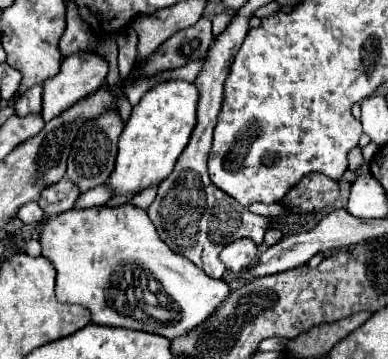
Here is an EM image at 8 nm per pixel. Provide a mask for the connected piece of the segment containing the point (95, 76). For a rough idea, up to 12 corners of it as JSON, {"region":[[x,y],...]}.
{"region":[[72,54],[44,82],[48,122],[104,84],[98,54]]}

